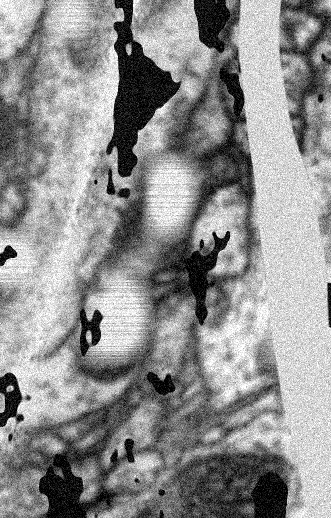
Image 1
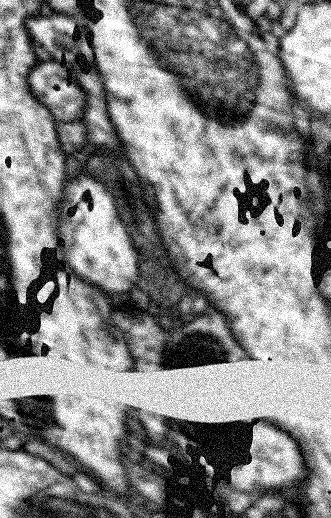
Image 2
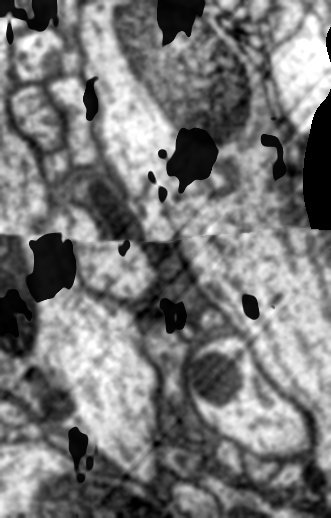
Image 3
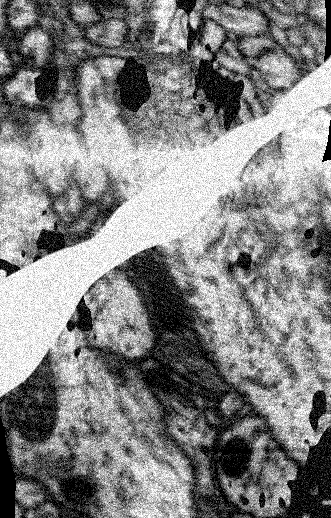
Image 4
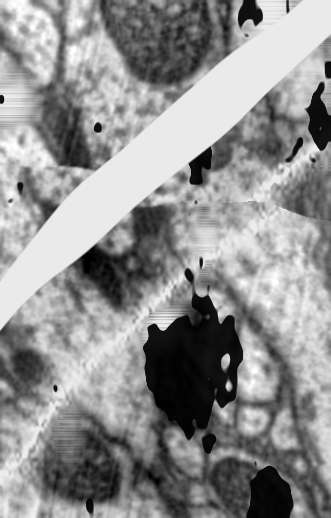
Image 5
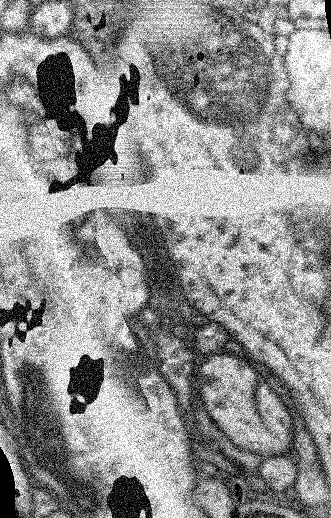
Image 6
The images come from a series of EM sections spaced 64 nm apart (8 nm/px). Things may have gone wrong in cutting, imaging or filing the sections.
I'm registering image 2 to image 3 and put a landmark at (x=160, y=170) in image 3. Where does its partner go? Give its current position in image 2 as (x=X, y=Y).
(x=176, y=163)

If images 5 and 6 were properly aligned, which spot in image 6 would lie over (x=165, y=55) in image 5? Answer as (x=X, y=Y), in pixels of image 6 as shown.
(x=227, y=99)

